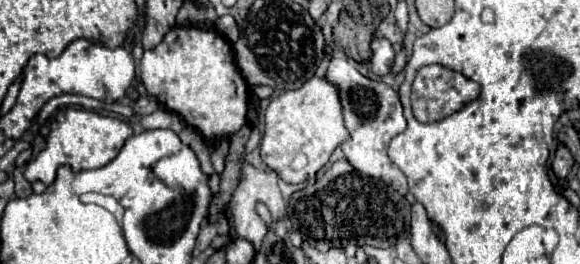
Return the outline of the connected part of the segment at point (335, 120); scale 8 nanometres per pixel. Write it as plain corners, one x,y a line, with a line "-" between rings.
312,76
302,88
284,92
270,100
266,108
266,126
262,136
260,154
262,160
286,182
298,184
314,178
316,172
326,166
332,152
350,138
342,120
342,102
338,100
338,88
324,76

